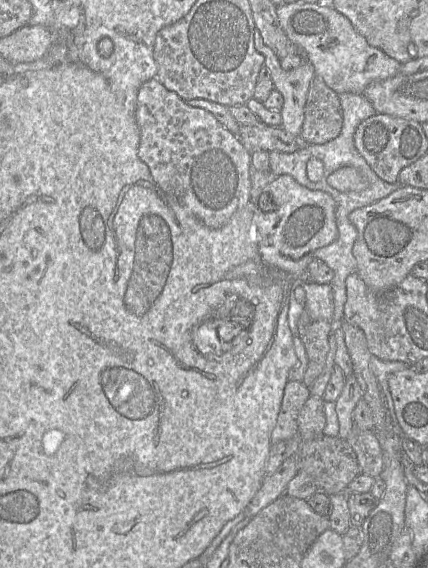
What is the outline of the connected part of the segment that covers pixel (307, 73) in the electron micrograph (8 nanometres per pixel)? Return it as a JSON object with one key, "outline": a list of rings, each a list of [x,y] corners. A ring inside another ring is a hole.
{"outline":[[[257,28],[254,35],[254,45],[256,50],[265,57],[264,65],[270,71],[274,89],[278,90],[284,98],[281,109],[281,127],[288,134],[300,137],[308,91],[315,77],[313,65],[307,61],[294,70],[285,71],[281,66],[281,60],[263,42],[261,33]]]}

